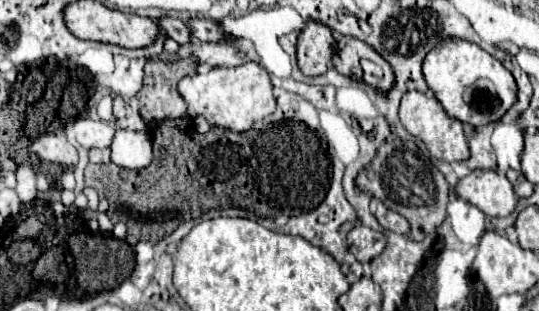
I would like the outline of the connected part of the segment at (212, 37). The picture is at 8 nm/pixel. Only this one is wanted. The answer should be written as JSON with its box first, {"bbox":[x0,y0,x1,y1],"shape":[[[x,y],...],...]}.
{"bbox":[188,18,224,42],"shape":[[[190,18],[188,28],[192,32],[192,38],[198,38],[202,42],[218,42],[224,38],[224,32],[220,30],[216,20],[210,18]]]}

